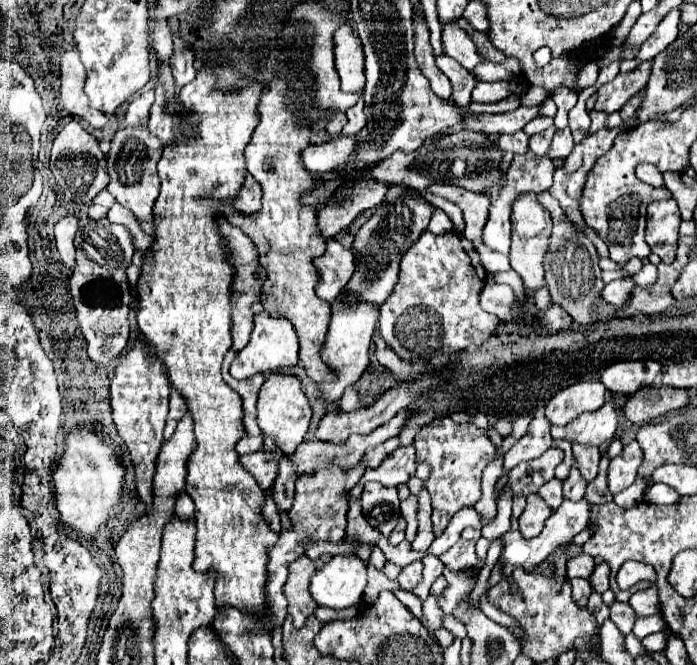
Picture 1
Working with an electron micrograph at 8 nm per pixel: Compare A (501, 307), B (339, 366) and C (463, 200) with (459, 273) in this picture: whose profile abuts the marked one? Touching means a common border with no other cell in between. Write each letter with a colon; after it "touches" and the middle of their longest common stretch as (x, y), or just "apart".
A: touches (483, 308)
B: touches (378, 318)
C: touches (469, 240)

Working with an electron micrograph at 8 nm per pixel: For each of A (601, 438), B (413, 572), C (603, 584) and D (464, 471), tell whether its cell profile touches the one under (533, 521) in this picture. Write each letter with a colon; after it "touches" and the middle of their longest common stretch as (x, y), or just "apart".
A: apart
B: apart
C: apart
D: apart

